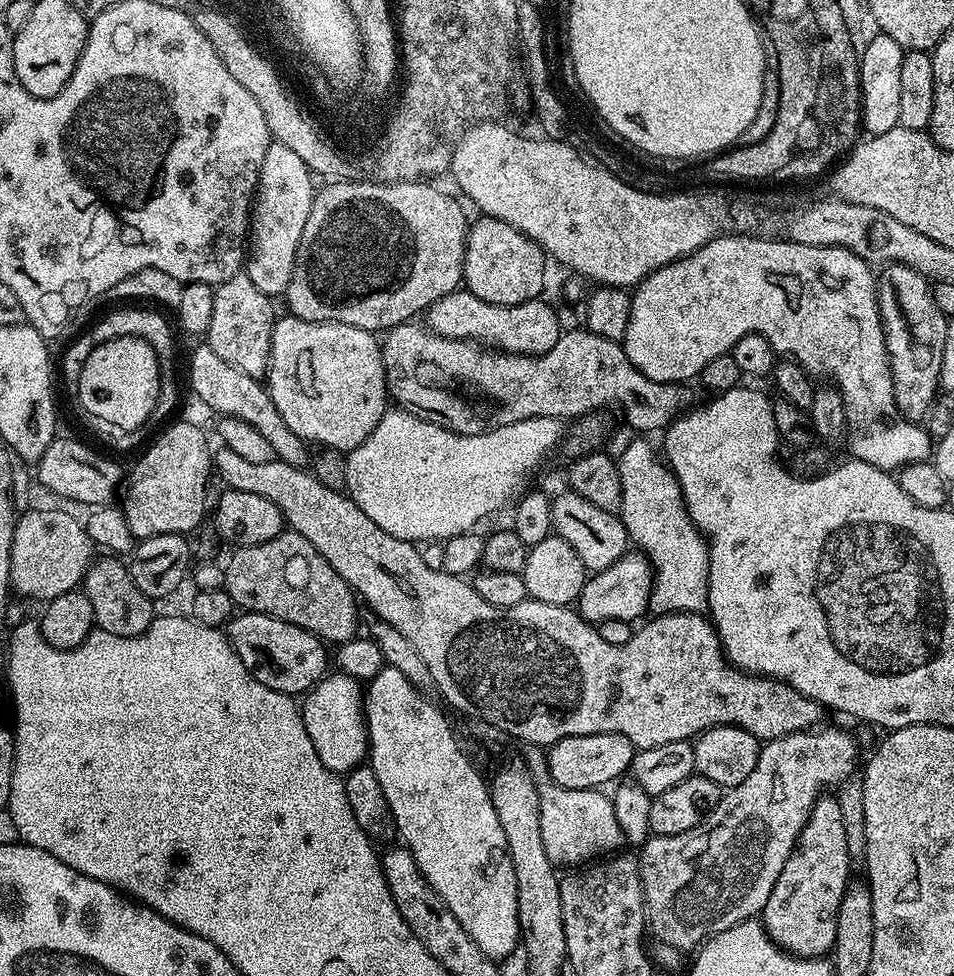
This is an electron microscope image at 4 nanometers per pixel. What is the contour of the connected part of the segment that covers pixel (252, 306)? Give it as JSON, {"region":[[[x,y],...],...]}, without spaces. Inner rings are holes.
{"region":[[[242,270],[234,278],[215,285],[214,315],[206,333],[206,347],[214,350],[222,362],[230,362],[234,370],[250,374],[250,378],[263,381],[268,374],[272,325],[278,319],[278,312],[272,309],[273,297],[262,294],[254,282],[250,282],[247,271]]]}

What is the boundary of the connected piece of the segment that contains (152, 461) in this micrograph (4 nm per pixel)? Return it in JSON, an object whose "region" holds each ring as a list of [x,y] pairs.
{"region":[[[169,423],[164,433],[145,450],[140,456],[140,461],[132,468],[132,473],[127,473],[126,476],[126,488],[128,484],[128,493],[124,496],[124,501],[122,501],[122,507],[124,513],[126,514],[126,522],[130,522],[130,530],[132,535],[136,537],[137,541],[145,540],[151,536],[157,536],[158,534],[178,534],[179,536],[185,534],[192,534],[192,531],[199,526],[204,520],[204,499],[208,496],[208,479],[213,479],[214,476],[214,452],[210,447],[208,449],[208,440],[204,437],[204,432],[196,424],[172,424]]]}

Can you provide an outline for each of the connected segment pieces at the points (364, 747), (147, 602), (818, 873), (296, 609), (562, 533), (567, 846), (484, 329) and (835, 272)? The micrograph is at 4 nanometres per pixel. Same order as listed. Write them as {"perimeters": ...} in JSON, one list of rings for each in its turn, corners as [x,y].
{"perimeters":[[[[343,674],[325,675],[324,679],[303,697],[304,725],[326,766],[334,774],[347,774],[365,763],[369,755],[368,722],[364,718],[364,697],[361,681]]],[[[120,558],[93,559],[87,574],[84,575],[82,590],[94,606],[96,628],[106,634],[118,634],[122,638],[141,636],[154,619],[154,602],[134,582],[129,565]]],[[[825,794],[816,801],[806,826],[796,839],[796,849],[790,854],[786,866],[782,866],[782,874],[778,874],[778,882],[774,882],[774,890],[770,890],[770,898],[762,913],[764,929],[778,947],[793,956],[815,956],[824,958],[836,947],[836,923],[838,910],[842,906],[842,894],[848,889],[848,839],[846,826],[842,822],[842,810],[839,799],[835,795]]],[[[291,530],[279,532],[270,542],[262,542],[258,546],[237,547],[236,552],[226,560],[224,570],[224,591],[230,594],[233,605],[246,612],[257,612],[278,618],[282,622],[290,622],[294,626],[302,626],[307,632],[319,636],[321,640],[332,646],[345,644],[347,640],[357,639],[360,628],[360,612],[356,609],[358,597],[352,587],[302,538],[302,534]]],[[[565,490],[552,501],[552,531],[578,550],[585,569],[592,574],[614,566],[630,548],[628,531],[617,513],[598,510],[594,502],[586,502],[586,498],[571,490]]],[[[525,745],[523,750],[523,762],[538,790],[542,844],[552,864],[558,868],[574,868],[615,853],[619,849],[616,847],[625,843],[625,838],[618,826],[618,817],[614,815],[611,795],[603,796],[603,791],[599,789],[570,790],[568,787],[559,787],[550,778],[545,749],[541,745]]],[[[457,290],[438,298],[426,309],[427,327],[439,336],[455,340],[474,340],[493,350],[517,352],[520,356],[540,356],[554,342],[558,342],[560,328],[557,309],[544,298],[527,300],[521,304],[491,304],[467,290]]],[[[725,234],[718,236],[706,246],[699,248],[698,251],[675,260],[673,264],[655,268],[643,282],[635,285],[634,291],[631,293],[630,326],[626,326],[626,334],[622,341],[624,352],[630,358],[632,365],[642,374],[646,374],[646,378],[657,380],[663,384],[688,382],[691,381],[691,376],[692,379],[699,377],[702,366],[706,366],[706,362],[710,362],[710,358],[729,355],[732,347],[738,342],[738,338],[753,332],[762,338],[766,338],[766,342],[770,342],[770,346],[781,357],[795,360],[809,376],[813,378],[821,376],[824,379],[822,381],[831,382],[843,399],[852,400],[852,405],[862,407],[866,414],[880,412],[883,406],[895,404],[892,367],[888,357],[888,343],[884,337],[884,319],[880,317],[878,276],[873,265],[845,248],[806,246],[783,238],[772,239],[776,238],[765,238],[760,234]]]]}

